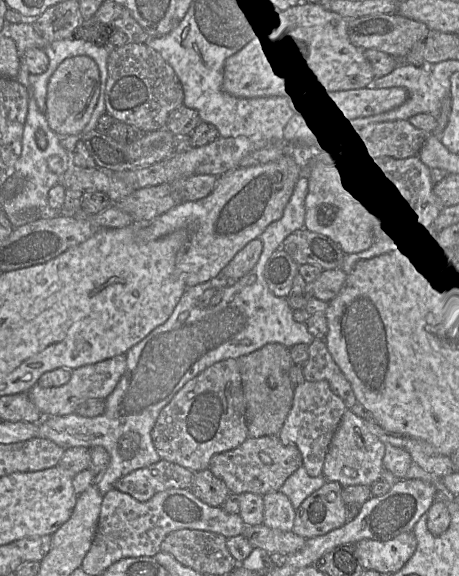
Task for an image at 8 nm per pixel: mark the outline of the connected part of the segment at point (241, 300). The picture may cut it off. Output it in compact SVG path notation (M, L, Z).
M304 174L297 181L282 217L268 225L261 234L263 249L255 267L224 289L219 303L208 307L198 306L202 293L211 287L226 287L227 277L187 287L168 320L127 351L126 370L105 399L103 414L83 417L73 413L44 417L39 422L36 437L49 439L64 450L96 446L107 450L110 463L94 483L101 494L105 495L113 489L121 477L161 460L152 440L153 427L161 410L189 380L219 361L237 359L268 343L281 343L291 348L297 344L310 345L315 340L304 323L294 320L293 309L287 300L270 291L264 277L265 265L271 254L282 247L287 236L305 228L308 185L309 179Z

